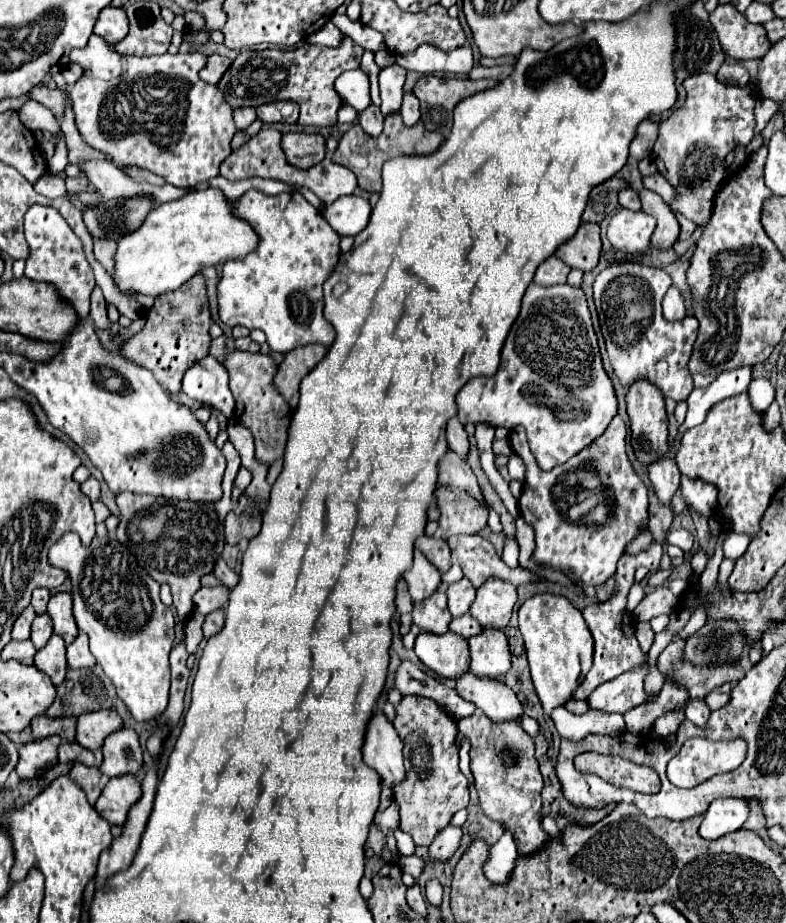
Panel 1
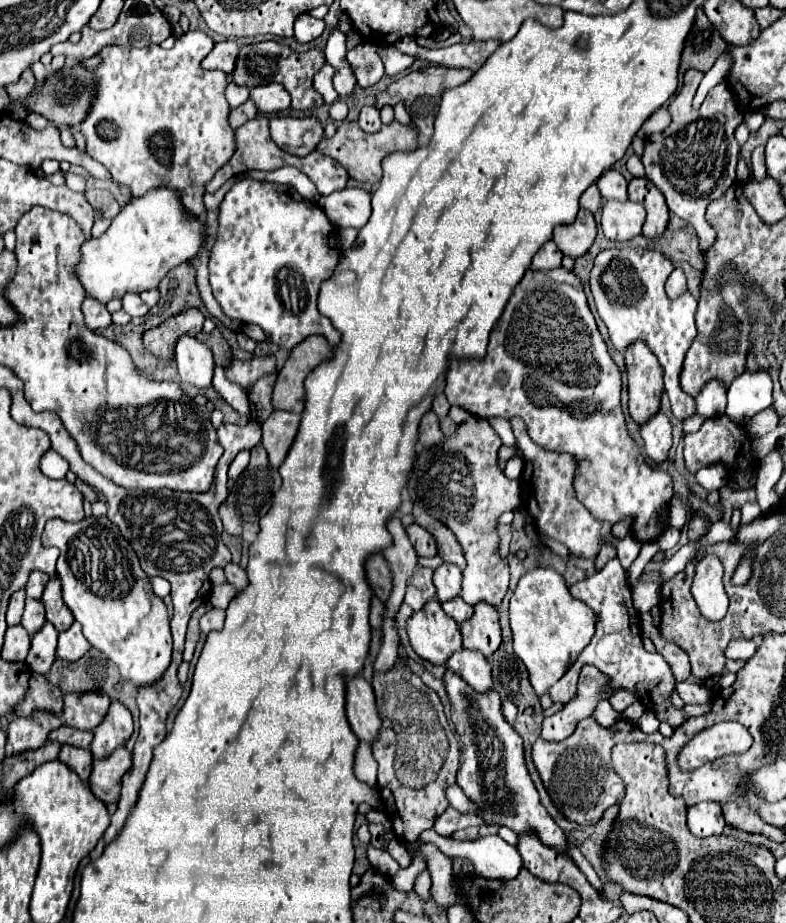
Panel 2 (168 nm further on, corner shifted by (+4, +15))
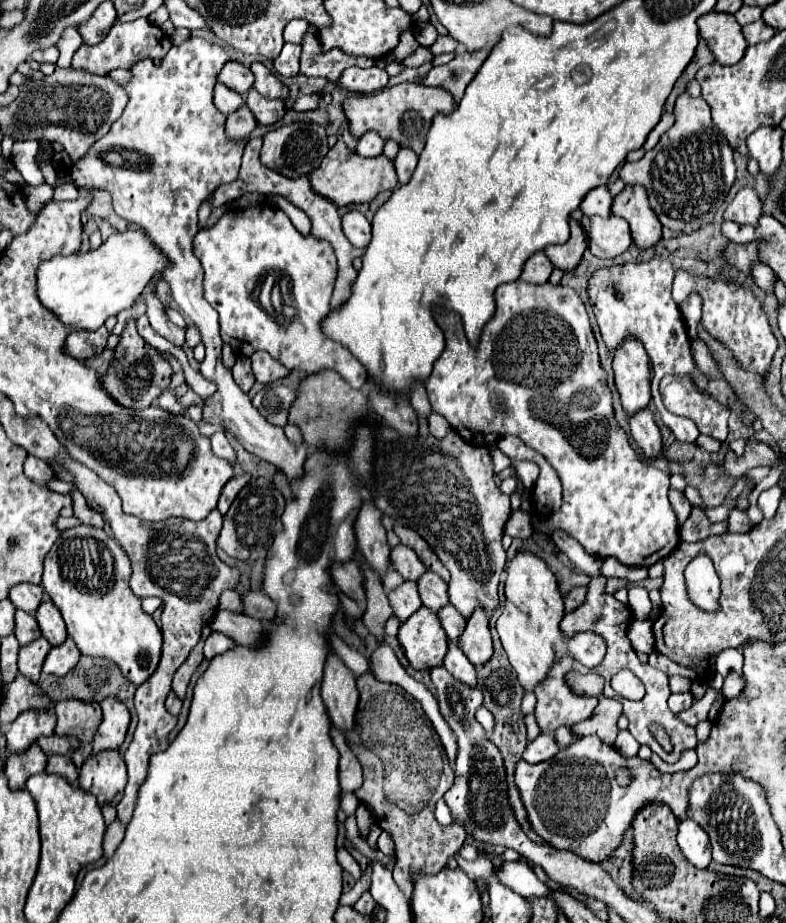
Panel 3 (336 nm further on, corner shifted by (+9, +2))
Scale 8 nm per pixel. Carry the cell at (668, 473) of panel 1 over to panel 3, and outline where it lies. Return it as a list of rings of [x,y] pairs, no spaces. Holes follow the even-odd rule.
[[[642,409],[628,417],[630,435],[638,443],[638,447],[648,457],[658,457],[662,453],[662,435],[658,425],[654,423],[654,415],[650,409]]]

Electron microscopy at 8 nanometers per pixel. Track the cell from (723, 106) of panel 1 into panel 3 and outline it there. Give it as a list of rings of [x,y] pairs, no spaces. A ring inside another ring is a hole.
[[[682,93],[674,107],[676,123],[662,135],[658,145],[636,163],[624,163],[620,179],[626,185],[642,185],[648,191],[650,207],[658,215],[660,223],[668,229],[692,233],[702,225],[712,223],[718,207],[724,203],[736,179],[736,165],[732,149],[712,123],[710,105],[698,97],[692,99]]]

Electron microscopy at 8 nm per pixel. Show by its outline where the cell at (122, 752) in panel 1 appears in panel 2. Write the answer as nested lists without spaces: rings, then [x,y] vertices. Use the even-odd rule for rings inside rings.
[[[111,702],[111,708],[105,720],[93,730],[95,740],[91,744],[91,752],[95,758],[107,758],[115,748],[123,746],[133,734],[131,712],[121,702]]]

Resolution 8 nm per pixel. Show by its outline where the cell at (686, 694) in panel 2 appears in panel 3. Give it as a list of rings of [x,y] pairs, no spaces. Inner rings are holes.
[[[672,693],[672,695],[668,697],[668,707],[670,707],[672,713],[680,713],[680,711],[690,709],[692,701],[694,701],[694,699],[692,699],[690,693]]]

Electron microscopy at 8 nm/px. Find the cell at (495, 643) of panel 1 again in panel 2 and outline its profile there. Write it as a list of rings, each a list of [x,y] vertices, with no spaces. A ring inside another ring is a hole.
[[[485,602],[475,606],[475,614],[461,624],[463,648],[477,650],[485,658],[491,658],[501,644],[501,626],[497,610]]]

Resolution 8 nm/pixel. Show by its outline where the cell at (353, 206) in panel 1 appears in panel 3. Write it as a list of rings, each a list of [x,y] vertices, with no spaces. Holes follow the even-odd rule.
[[[360,211],[346,213],[342,217],[342,229],[352,245],[366,249],[366,245],[370,243],[370,223]]]

